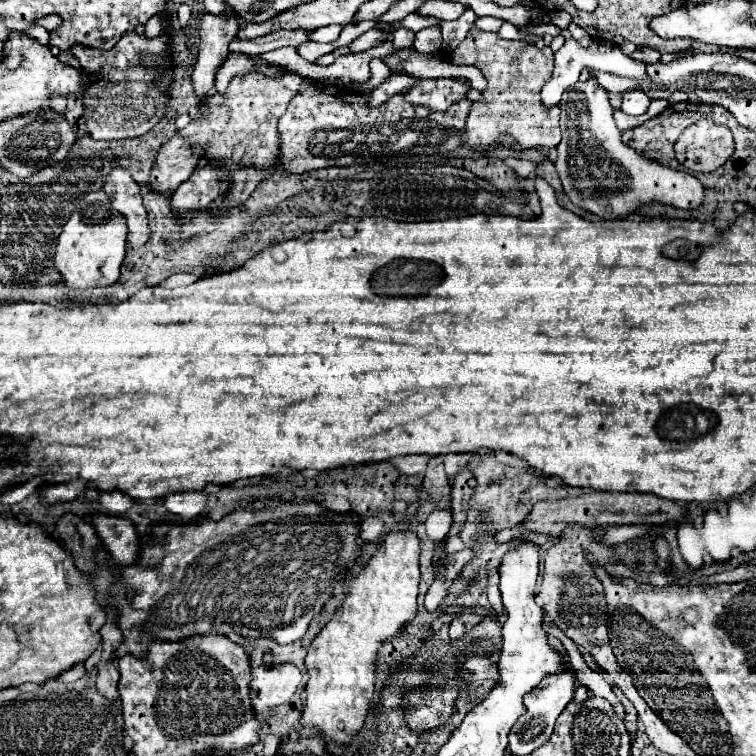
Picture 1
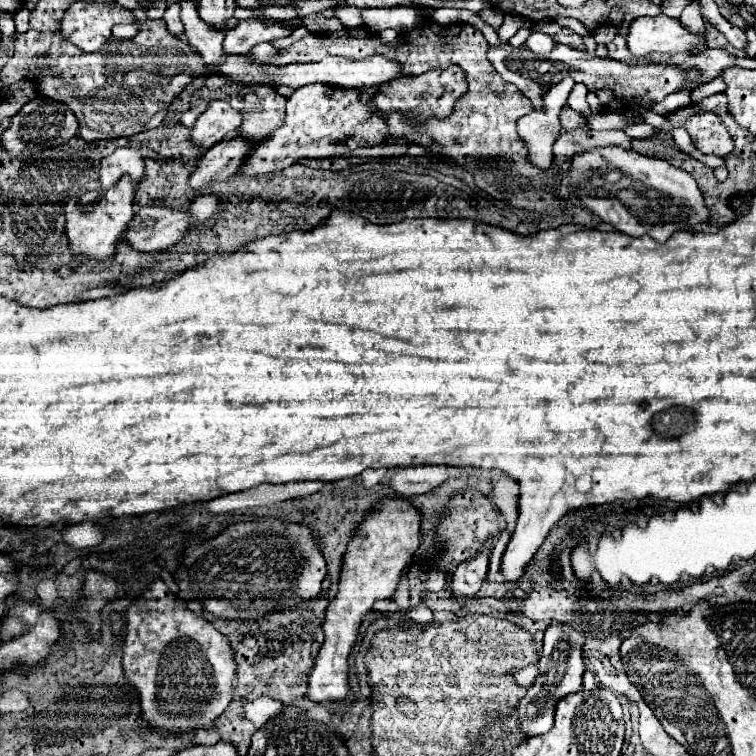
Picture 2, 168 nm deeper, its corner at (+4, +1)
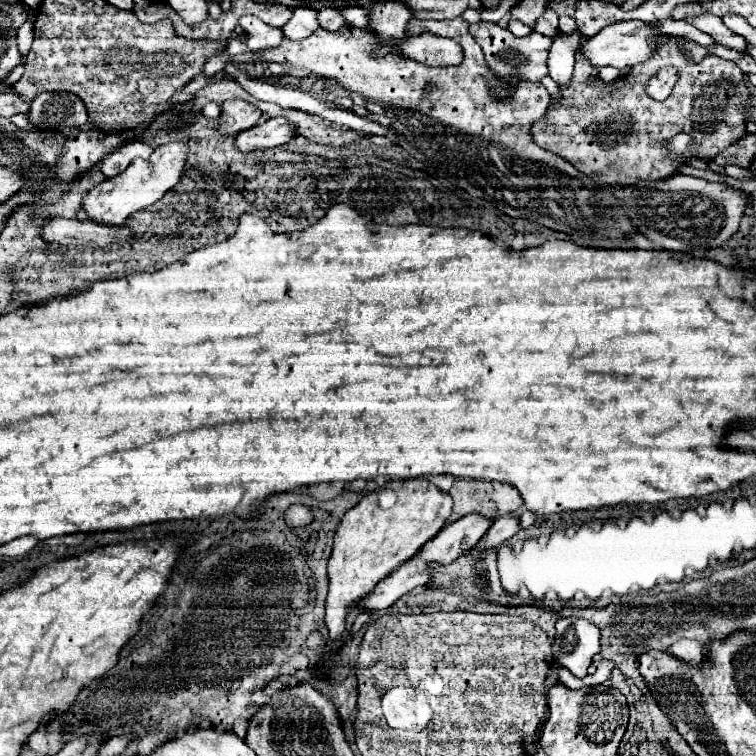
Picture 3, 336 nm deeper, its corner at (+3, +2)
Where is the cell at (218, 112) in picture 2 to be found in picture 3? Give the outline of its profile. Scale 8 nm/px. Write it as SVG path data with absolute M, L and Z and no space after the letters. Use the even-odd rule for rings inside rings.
M225 100L221 104L219 134L239 134L259 122L259 110L245 100Z

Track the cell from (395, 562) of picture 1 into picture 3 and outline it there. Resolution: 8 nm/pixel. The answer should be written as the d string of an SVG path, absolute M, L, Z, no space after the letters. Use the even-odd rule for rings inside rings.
M425 478L391 482L370 492L351 510L345 512L337 532L333 554L329 558L329 596L325 624L331 640L339 640L351 606L387 578L395 568L413 558L419 548L431 540L447 522L453 500Z

